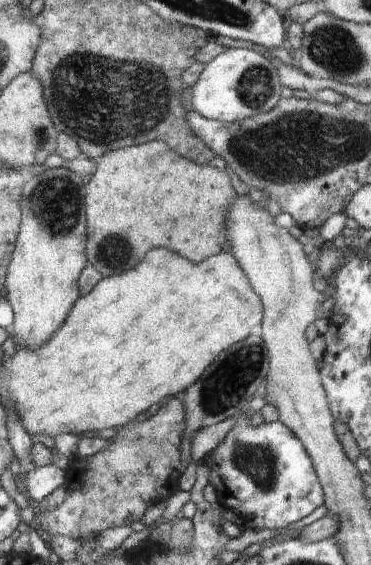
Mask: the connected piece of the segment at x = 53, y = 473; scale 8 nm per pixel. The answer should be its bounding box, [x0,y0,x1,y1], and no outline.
[26,465,65,502]

